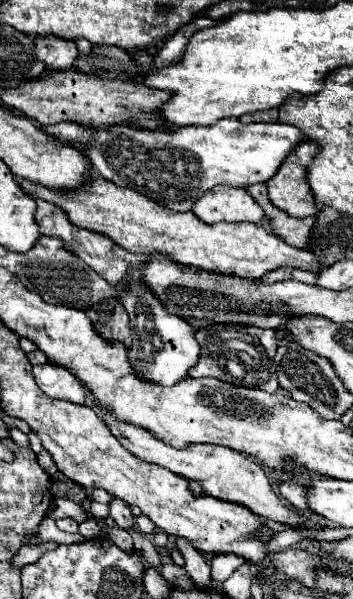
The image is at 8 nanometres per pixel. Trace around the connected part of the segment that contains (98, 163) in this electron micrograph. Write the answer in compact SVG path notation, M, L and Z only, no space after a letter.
M224 118L214 126L156 132L132 130L132 126L92 130L72 122L40 126L56 140L80 140L84 144L94 140L94 144L88 146L88 158L102 178L116 186L132 188L178 212L188 212L194 202L216 184L246 188L256 182L268 182L294 146L306 142L302 130L292 124L240 124L238 118Z

